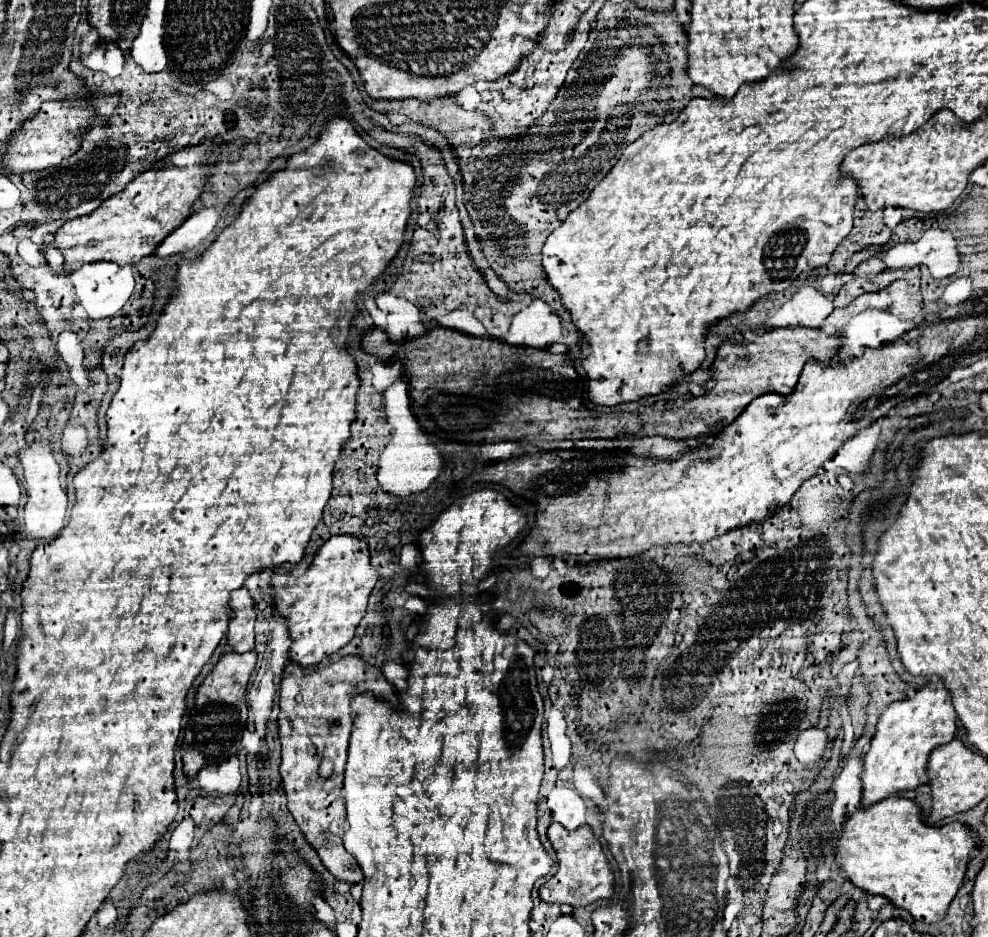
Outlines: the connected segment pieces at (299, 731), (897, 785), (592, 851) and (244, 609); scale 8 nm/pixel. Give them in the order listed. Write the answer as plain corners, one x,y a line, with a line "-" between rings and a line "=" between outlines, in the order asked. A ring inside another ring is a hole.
344,656
326,666
308,670
310,674
290,674
282,678
280,684
280,744
282,744
282,764
280,776
282,786
288,798
288,810
300,826
302,834
310,846
318,852
326,870
344,882
358,884
364,880
364,874
352,854
342,846
344,824
346,824
346,806
342,794
344,764
348,756
348,742
352,732
352,708
350,700
356,694
372,692
380,700
388,702
398,710
398,694
386,682
384,674
368,666
358,656
-
322,758
334,760
334,774
328,780
318,776
318,764
=
928,682
916,692
914,698
894,702
890,708
884,710
882,718
878,720
870,750
864,756
860,804
866,808
896,792
916,790
920,784
926,784
926,766
930,752
940,744
948,744
954,734
956,712
950,702
950,692
946,692
944,688
936,688
936,684
=
560,824
548,828
548,840
558,856
558,872
540,888
540,898
544,902
558,902
570,906
588,906
596,900
608,900
614,894
614,876
610,864
602,852
600,842
596,840
590,826
580,826
574,832
568,832
=
238,588
232,592
228,602
228,634
226,644
232,646
234,652
244,654
254,650
254,622
256,622
256,608
246,588

